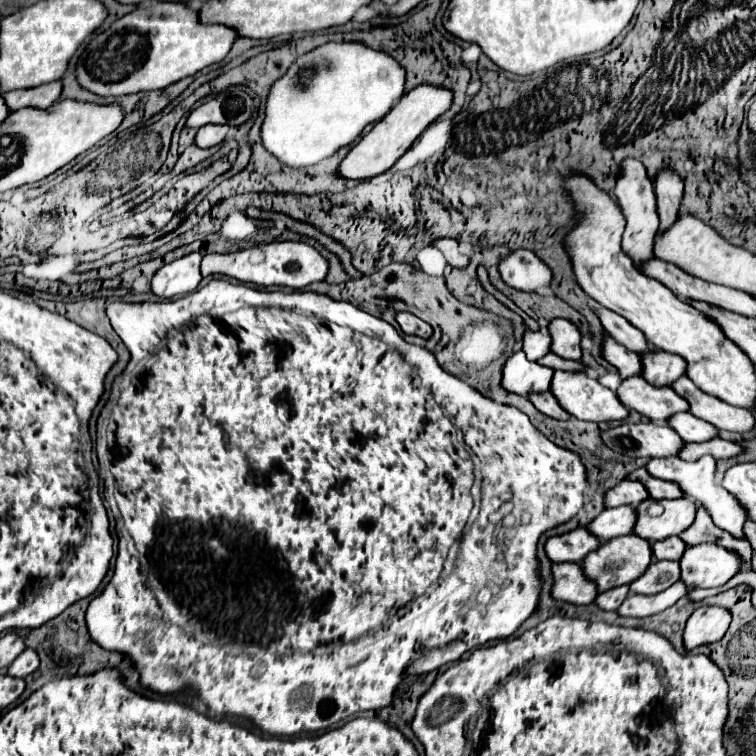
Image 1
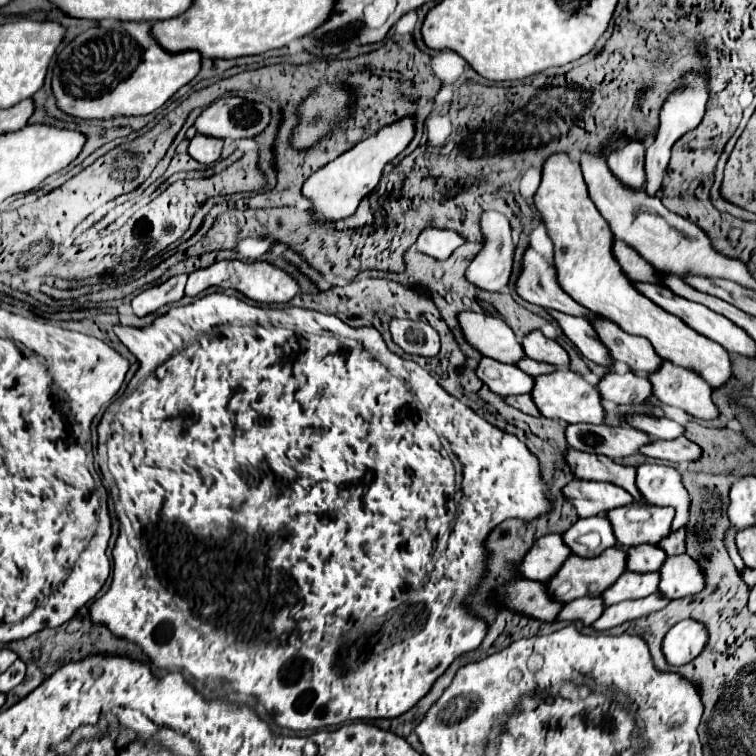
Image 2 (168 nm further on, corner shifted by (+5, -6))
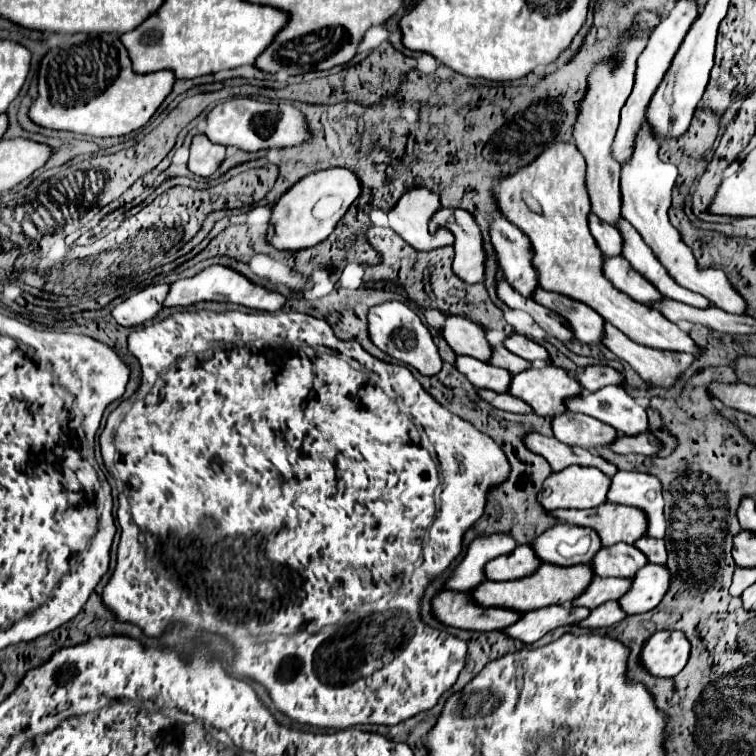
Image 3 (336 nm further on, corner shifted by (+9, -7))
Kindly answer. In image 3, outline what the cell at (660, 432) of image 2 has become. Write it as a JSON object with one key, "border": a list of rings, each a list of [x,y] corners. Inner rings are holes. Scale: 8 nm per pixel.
{"border":[[[607,385],[595,393],[583,393],[579,399],[567,399],[567,411],[591,415],[625,435],[647,431],[645,409],[619,385]]]}

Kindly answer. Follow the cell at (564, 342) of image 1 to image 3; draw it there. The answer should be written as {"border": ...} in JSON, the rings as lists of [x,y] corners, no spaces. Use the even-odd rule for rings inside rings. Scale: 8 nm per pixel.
{"border":[[[515,333],[515,335],[509,335],[509,337],[503,341],[503,345],[505,345],[511,353],[515,353],[515,355],[527,359],[527,361],[547,361],[547,357],[549,357],[549,353],[547,353],[545,347],[541,347],[541,345],[535,343],[533,339],[523,337],[523,335],[517,335],[517,333]]]}

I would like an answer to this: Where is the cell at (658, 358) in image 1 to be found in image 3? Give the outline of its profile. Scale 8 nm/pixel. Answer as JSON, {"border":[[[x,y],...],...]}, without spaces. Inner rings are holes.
{"border":[[[535,287],[535,297],[537,303],[543,307],[559,313],[565,321],[567,327],[573,331],[573,335],[583,341],[583,343],[601,343],[603,337],[603,317],[597,315],[589,305],[579,303],[575,299],[569,299],[559,293],[549,293],[543,291],[541,287]]]}

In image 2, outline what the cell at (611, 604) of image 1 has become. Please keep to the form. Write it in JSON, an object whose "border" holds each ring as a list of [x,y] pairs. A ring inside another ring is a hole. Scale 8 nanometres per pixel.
{"border":[[[579,598],[573,602],[567,602],[563,610],[559,612],[557,620],[581,620],[583,624],[591,626],[601,614],[603,614],[603,598]]]}

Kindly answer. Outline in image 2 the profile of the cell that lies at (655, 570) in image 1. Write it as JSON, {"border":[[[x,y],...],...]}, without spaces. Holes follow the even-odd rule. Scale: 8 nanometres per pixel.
{"border":[[[625,572],[611,588],[603,592],[603,600],[605,606],[611,606],[623,600],[645,598],[657,590],[659,590],[659,572],[647,572],[647,574]]]}

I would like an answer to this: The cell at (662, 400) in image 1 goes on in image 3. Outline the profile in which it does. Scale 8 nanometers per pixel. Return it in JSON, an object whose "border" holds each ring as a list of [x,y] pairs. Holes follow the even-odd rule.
{"border":[[[589,365],[581,373],[577,373],[575,379],[581,383],[583,391],[589,391],[589,393],[597,391],[605,385],[621,385],[623,383],[623,375],[605,365]]]}

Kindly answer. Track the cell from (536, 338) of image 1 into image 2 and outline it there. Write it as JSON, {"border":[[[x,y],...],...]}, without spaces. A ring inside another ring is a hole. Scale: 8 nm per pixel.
{"border":[[[461,312],[461,328],[471,346],[475,346],[483,356],[495,358],[505,364],[517,364],[523,360],[523,346],[511,328],[497,316]]]}

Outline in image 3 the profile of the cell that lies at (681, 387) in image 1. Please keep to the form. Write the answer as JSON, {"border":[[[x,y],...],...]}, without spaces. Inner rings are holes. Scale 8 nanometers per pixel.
{"border":[[[605,321],[603,345],[613,351],[617,357],[625,359],[641,377],[651,385],[671,387],[675,379],[693,363],[693,355],[681,351],[659,351],[651,347],[643,347],[631,341],[625,333],[621,333],[615,325]]]}

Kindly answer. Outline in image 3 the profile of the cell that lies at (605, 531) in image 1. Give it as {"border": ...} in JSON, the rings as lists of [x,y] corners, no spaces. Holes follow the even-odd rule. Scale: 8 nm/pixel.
{"border":[[[557,523],[555,527],[549,527],[529,545],[535,555],[543,559],[543,563],[559,567],[589,563],[601,549],[601,541],[593,529],[575,527],[569,523]]]}

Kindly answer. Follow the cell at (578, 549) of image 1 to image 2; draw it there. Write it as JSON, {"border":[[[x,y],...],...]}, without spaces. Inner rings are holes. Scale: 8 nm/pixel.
{"border":[[[547,534],[535,542],[535,546],[525,554],[525,560],[519,568],[523,578],[547,582],[563,562],[571,556],[571,548],[563,542],[559,534]]]}

